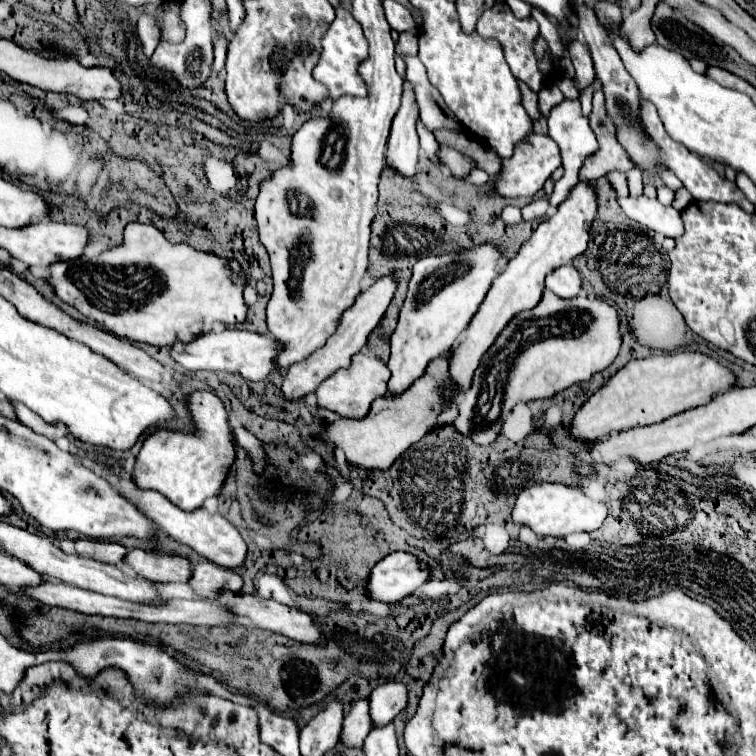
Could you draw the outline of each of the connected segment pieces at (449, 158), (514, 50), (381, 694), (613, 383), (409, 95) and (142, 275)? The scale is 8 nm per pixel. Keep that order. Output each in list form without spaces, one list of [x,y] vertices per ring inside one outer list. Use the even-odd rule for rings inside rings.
[[[441,146],[439,156],[441,156],[441,162],[443,162],[443,164],[449,168],[451,176],[455,176],[455,178],[465,176],[465,174],[467,174],[467,172],[473,168],[473,162],[471,162],[469,158],[465,158],[463,154],[459,154],[459,152],[451,150],[451,148]]]
[[[495,2],[495,6],[491,10],[487,10],[479,18],[479,22],[477,22],[477,34],[483,36],[485,40],[487,38],[499,40],[499,44],[503,46],[503,52],[505,52],[505,60],[511,66],[513,76],[519,78],[519,80],[523,80],[523,82],[527,82],[529,88],[535,90],[535,92],[539,92],[541,86],[543,86],[543,76],[537,70],[537,60],[535,60],[535,54],[533,54],[533,48],[531,48],[531,42],[537,36],[537,32],[539,32],[539,26],[537,26],[537,22],[533,18],[529,18],[529,20],[515,18],[513,12],[511,12],[511,8],[505,2],[503,4]]]
[[[387,682],[377,686],[369,696],[369,712],[373,728],[393,722],[393,718],[405,708],[405,704],[407,704],[407,690],[403,684]]]
[[[683,350],[673,354],[649,356],[643,360],[633,360],[625,364],[609,382],[599,388],[583,406],[577,410],[569,424],[569,436],[581,442],[593,442],[611,432],[629,430],[635,426],[649,426],[667,420],[687,408],[707,404],[715,394],[727,392],[737,386],[737,374],[719,364],[715,358]]]
[[[403,80],[403,96],[399,112],[391,124],[391,136],[387,142],[387,164],[393,166],[403,176],[413,176],[419,154],[419,136],[417,136],[419,104],[409,80]]]
[[[131,222],[125,228],[123,244],[101,252],[99,256],[79,256],[75,260],[61,260],[49,266],[49,284],[55,294],[83,316],[105,326],[111,334],[153,346],[169,346],[175,340],[191,342],[199,334],[211,330],[213,322],[241,324],[245,322],[247,306],[243,300],[245,276],[237,262],[227,262],[215,254],[197,252],[187,244],[169,244],[165,236],[151,224]]]

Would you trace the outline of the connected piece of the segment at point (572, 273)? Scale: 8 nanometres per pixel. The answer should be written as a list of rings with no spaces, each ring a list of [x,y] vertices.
[[[565,264],[551,272],[545,280],[547,288],[555,292],[559,298],[575,298],[581,290],[581,276],[573,264]]]

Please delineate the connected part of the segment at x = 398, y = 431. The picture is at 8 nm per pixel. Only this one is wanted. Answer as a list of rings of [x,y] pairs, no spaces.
[[[447,354],[441,358],[435,358],[427,372],[415,380],[415,384],[405,390],[401,396],[389,396],[389,398],[377,398],[371,404],[371,410],[361,420],[345,420],[339,418],[333,424],[325,426],[323,432],[319,432],[315,438],[321,440],[329,450],[343,450],[345,458],[351,466],[363,468],[363,470],[389,470],[391,464],[415,442],[419,442],[435,424],[437,416],[443,412],[443,398],[439,388],[445,384],[451,384],[451,378],[447,376]]]

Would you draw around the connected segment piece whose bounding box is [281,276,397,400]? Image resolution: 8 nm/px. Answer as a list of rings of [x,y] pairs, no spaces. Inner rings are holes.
[[[393,276],[389,278],[379,278],[377,282],[373,282],[365,292],[359,294],[359,298],[355,300],[355,304],[343,314],[343,320],[339,320],[335,334],[327,340],[327,344],[323,348],[319,348],[317,352],[313,352],[309,358],[305,358],[303,362],[293,364],[287,374],[283,376],[283,384],[281,384],[281,394],[285,400],[301,400],[307,394],[315,392],[315,388],[327,378],[331,376],[335,370],[339,368],[347,368],[351,362],[351,356],[357,354],[365,344],[367,344],[367,336],[373,332],[375,324],[379,324],[381,316],[385,314],[393,292],[395,292],[397,284],[393,280]]]

